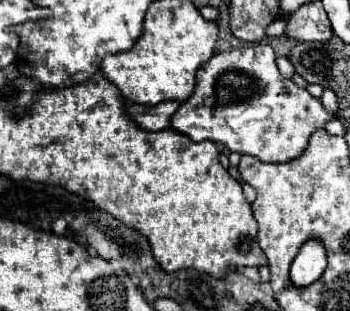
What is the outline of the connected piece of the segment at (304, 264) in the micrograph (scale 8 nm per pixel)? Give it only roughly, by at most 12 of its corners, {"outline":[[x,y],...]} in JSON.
{"outline":[[306,241],[290,269],[298,287],[324,273],[328,257],[324,243]]}

